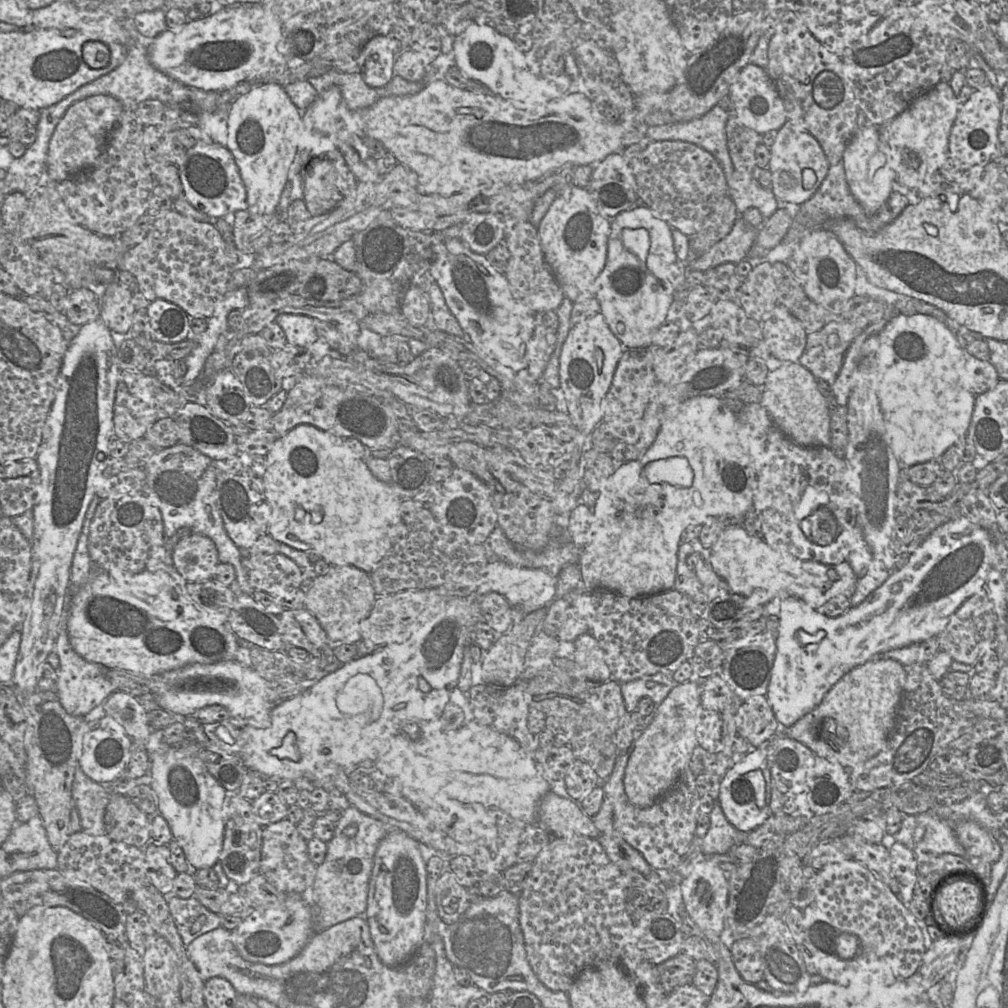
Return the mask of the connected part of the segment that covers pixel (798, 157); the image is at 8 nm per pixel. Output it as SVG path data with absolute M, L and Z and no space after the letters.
M788 119L777 131L770 153L771 190L785 207L796 209L814 195L825 179L829 169L827 157L814 136Z

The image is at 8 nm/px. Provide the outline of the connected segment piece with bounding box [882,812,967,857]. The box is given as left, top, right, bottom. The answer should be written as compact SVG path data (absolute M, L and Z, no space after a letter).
M932 812L904 815L900 830L894 835L885 834L882 840L888 850L895 842L904 844L915 855L928 852L967 857L964 847L955 835L954 824Z

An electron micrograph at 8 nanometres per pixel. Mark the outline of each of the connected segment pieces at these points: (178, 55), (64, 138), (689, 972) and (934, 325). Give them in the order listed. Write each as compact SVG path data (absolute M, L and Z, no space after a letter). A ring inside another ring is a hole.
M243 3L217 9L209 16L187 21L179 29L165 29L148 43L151 63L183 84L202 90L225 90L241 82L270 81L286 70L287 58L280 52L281 24L273 7L264 3Z
M105 94L90 96L72 104L50 140L47 154L48 177L60 182L94 166L123 111L124 107L118 99Z
M680 953L657 966L658 982L665 993L671 993L685 985L690 985L696 971L696 962L688 955Z
M897 314L884 327L878 337L878 349L873 356L865 356L868 359L868 368L864 369L865 379L876 381L874 387L877 388L878 398L871 398L871 405L878 404L878 410L882 413L884 421L884 431L886 432L886 442L892 449L895 457L903 467L910 467L918 463L924 463L932 460L938 461L942 454L950 447L955 446L961 435L967 435L974 410L975 399L977 395L964 389L964 355L963 349L959 345L955 334L937 318L924 314ZM879 399L887 400L887 403L895 405L879 406Z

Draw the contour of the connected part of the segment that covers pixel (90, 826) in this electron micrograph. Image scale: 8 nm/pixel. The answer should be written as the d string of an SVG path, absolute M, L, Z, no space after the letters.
M77 765L72 784L73 805L79 812L82 830L105 835L104 814L109 801L105 785L90 779Z

